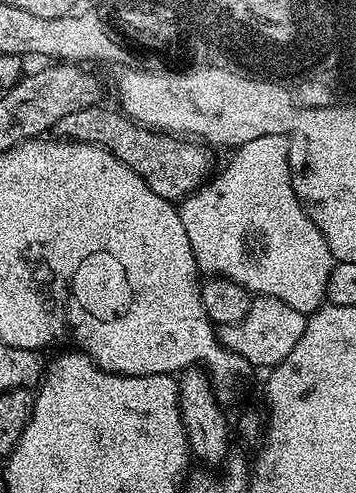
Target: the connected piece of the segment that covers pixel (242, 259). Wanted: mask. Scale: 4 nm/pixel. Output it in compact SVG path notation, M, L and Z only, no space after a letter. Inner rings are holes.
M286 135L254 137L250 141L246 141L241 147L235 148L231 155L232 160L217 175L215 172L207 182L197 187L185 199L179 200L178 203L178 210L182 217L182 229L186 229L186 237L190 237L190 249L196 258L196 265L201 272L207 273L209 276L234 281L238 285L245 287L250 293L255 293L256 295L278 297L278 301L286 301L286 305L290 305L290 309L298 309L305 317L311 316L312 312L318 311L325 306L328 282L330 281L334 260L330 249L326 245L326 237L322 237L318 225L304 212L304 207L296 196L296 190L292 184L292 170L288 160L288 137Z

